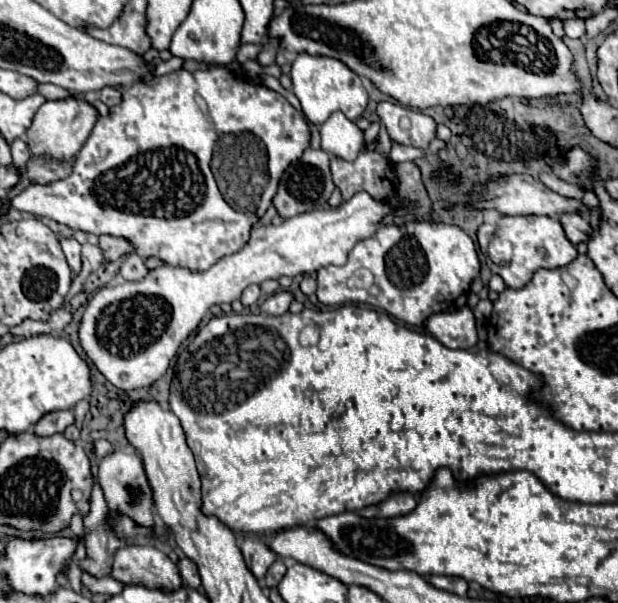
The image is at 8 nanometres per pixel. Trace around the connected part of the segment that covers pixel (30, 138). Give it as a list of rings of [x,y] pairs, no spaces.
[[[64,99],[64,101],[46,101],[34,115],[30,129],[26,131],[26,143],[30,147],[30,155],[46,159],[46,161],[70,161],[74,153],[84,145],[90,135],[98,113],[86,101]]]

